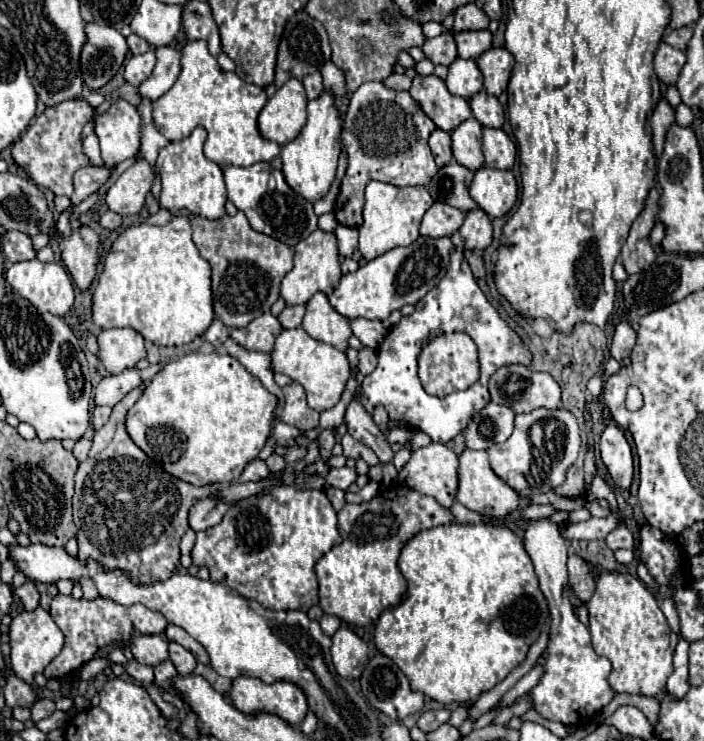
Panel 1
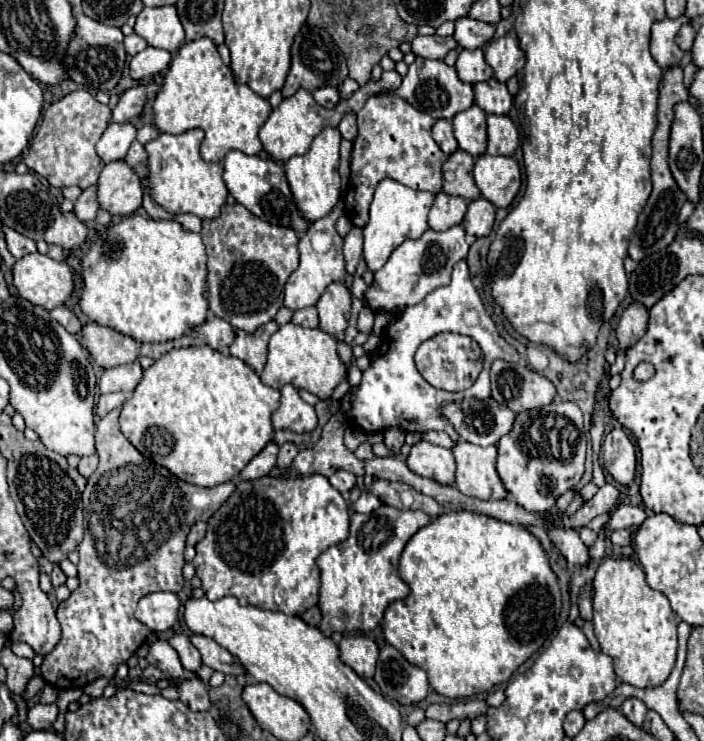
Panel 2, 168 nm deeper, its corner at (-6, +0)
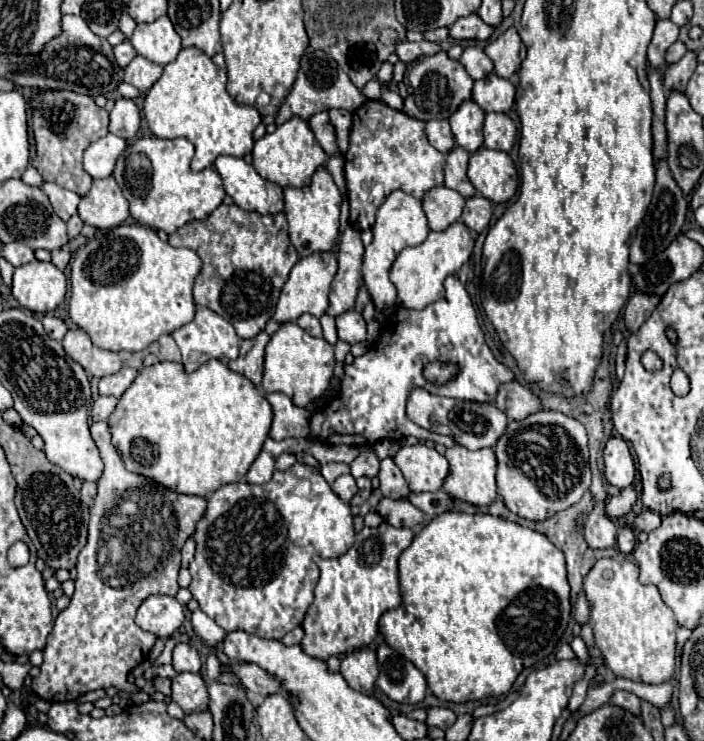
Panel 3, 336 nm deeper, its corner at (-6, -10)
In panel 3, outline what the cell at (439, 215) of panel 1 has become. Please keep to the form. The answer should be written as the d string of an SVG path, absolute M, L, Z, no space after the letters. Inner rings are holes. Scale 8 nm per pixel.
M438 186L438 188L430 190L426 194L426 198L422 200L430 230L444 232L454 222L458 222L462 216L464 204L466 204L466 200L458 192L446 190L446 186Z

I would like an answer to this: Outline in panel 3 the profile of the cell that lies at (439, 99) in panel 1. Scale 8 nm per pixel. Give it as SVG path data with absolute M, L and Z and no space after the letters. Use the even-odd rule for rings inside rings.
M444 50L434 56L424 56L410 66L408 98L404 100L402 112L424 122L448 120L458 110L458 106L472 96L472 84L474 80L466 74L466 70L462 70L462 64L458 60L448 58Z

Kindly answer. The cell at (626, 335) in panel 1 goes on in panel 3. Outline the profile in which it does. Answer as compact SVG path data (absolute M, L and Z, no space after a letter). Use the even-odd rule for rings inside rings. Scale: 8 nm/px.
M634 294L624 310L624 324L630 332L638 332L638 328L650 318L652 310L658 306L660 298L654 296L644 296L644 294Z

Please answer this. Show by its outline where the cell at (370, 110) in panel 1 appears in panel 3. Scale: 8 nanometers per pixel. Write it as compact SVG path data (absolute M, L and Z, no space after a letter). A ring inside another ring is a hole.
M366 100L360 106L360 110L354 112L354 120L350 128L350 148L344 154L344 172L346 172L348 202L350 202L350 226L354 230L364 232L374 226L374 214L390 192L404 190L406 194L422 200L428 190L444 184L446 158L442 152L430 146L424 128L426 128L426 122L408 118L408 114L390 108L380 100Z

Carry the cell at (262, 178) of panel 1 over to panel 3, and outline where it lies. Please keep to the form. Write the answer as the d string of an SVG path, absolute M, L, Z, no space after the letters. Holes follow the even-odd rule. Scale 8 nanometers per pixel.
M218 156L214 168L224 180L226 194L242 210L270 216L284 212L282 188L264 180L252 164L234 156Z

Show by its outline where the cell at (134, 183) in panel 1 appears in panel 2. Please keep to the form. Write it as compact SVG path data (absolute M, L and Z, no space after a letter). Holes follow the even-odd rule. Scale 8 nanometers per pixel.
M124 160L102 168L96 186L98 206L114 216L130 216L142 206L140 176Z

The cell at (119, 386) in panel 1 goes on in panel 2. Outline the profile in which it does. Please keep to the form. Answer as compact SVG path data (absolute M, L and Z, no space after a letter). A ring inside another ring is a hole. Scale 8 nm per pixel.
M134 360L130 364L106 368L98 380L98 388L102 394L108 394L108 392L130 394L140 382L140 378L142 378L142 368L140 368L140 362Z

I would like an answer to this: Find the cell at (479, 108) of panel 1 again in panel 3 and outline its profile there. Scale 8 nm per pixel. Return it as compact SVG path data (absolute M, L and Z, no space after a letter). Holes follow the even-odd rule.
M490 74L490 78L474 82L472 100L486 112L508 112L514 104L514 86L506 78L498 78L498 74Z

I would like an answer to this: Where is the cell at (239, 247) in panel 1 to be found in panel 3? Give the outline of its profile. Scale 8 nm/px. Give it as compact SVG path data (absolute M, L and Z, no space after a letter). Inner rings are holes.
M220 204L206 220L190 222L170 234L172 246L188 246L198 252L204 266L194 284L194 300L226 318L240 338L256 338L274 316L276 302L292 266L300 260L288 238L284 214L260 216L240 210L236 204Z

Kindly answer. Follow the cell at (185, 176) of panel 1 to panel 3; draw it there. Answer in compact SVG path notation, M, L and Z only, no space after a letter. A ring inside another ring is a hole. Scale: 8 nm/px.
M136 138L114 168L114 178L130 202L130 214L144 226L172 234L180 226L206 220L224 200L222 178L214 168L202 172L190 170L194 144L188 138Z

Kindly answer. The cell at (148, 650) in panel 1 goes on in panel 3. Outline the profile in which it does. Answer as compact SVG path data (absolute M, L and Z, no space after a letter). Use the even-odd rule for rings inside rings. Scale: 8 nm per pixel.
M180 672L172 678L172 694L170 698L188 714L194 710L208 708L208 690L206 682L200 674Z

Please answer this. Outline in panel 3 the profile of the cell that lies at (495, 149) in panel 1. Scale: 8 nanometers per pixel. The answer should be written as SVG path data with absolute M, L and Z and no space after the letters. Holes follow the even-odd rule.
M486 114L484 120L484 146L490 150L510 152L516 144L516 124L506 114Z

